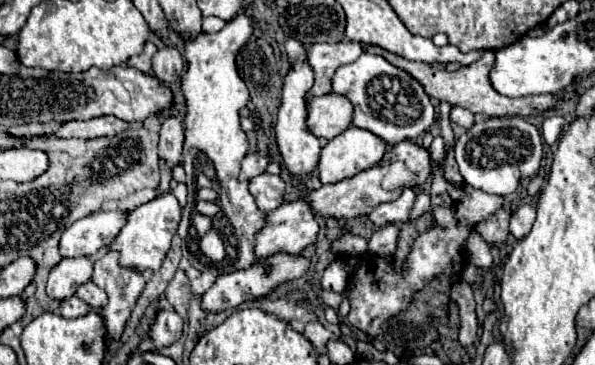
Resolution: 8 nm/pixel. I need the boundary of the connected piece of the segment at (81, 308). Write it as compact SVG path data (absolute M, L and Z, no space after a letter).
M72 295L60 303L62 317L82 317L82 315L88 315L90 311L92 311L92 307L86 305L82 299L78 299L76 295Z

